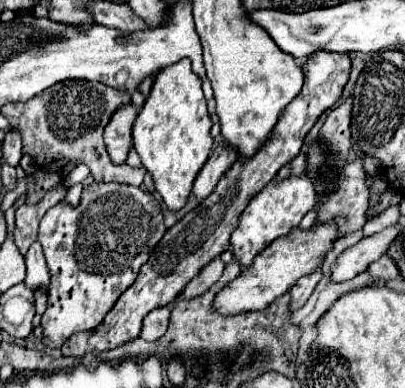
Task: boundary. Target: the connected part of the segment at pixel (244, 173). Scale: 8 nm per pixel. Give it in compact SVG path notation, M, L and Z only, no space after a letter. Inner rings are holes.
M317 52L311 54L303 66L305 68L305 82L301 88L299 98L295 98L277 120L277 126L273 128L273 134L269 134L269 142L257 150L257 154L249 162L241 162L241 158L221 176L215 190L191 212L187 212L175 226L171 226L165 236L159 240L155 250L151 252L149 260L141 266L141 272L133 286L129 286L127 292L121 294L117 304L111 308L111 312L105 316L103 324L97 328L97 334L85 332L85 334L73 334L73 338L67 340L67 346L71 350L71 356L83 356L93 350L111 350L117 348L141 332L141 320L153 310L171 304L181 290L187 286L187 282L213 258L217 258L221 252L229 248L231 232L237 228L239 216L243 208L249 204L249 200L267 186L275 174L289 164L303 146L303 140L307 132L313 128L313 124L319 120L319 116L337 104L341 98L341 92L349 80L351 74L351 58L347 54L335 54L335 52Z

